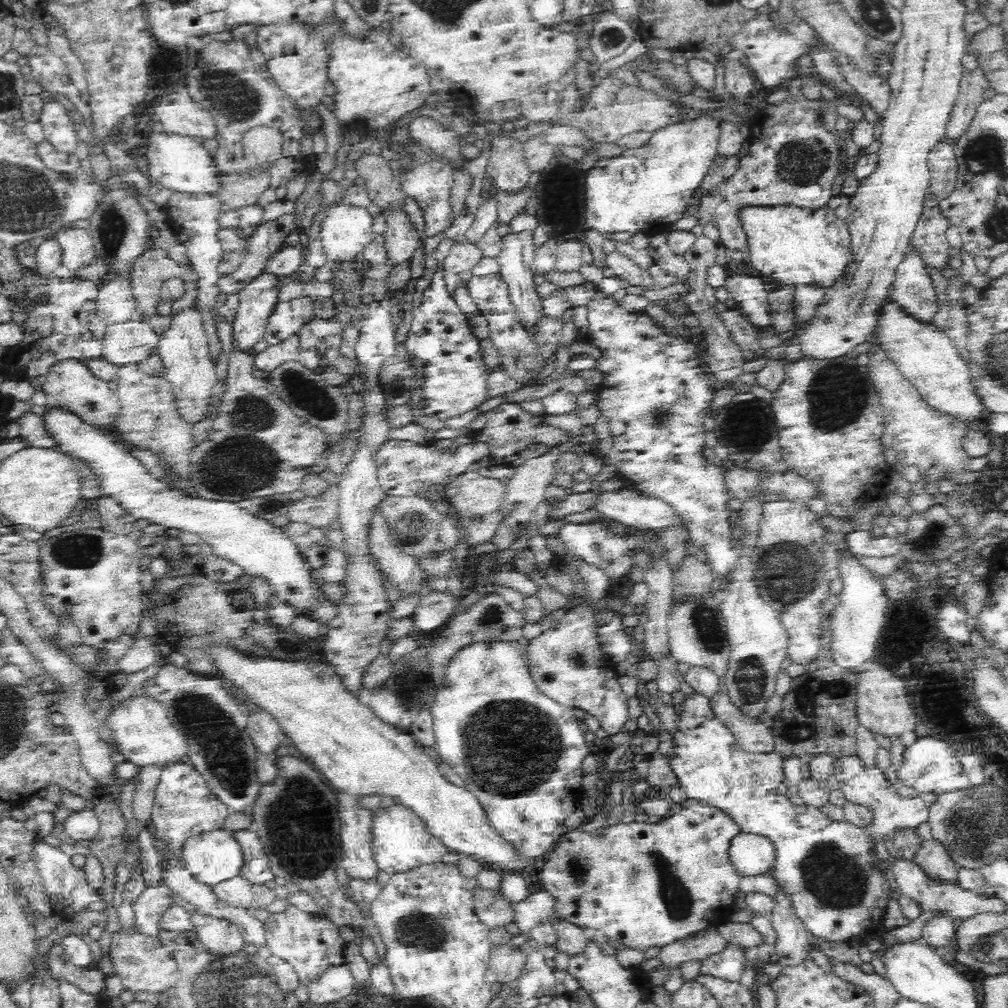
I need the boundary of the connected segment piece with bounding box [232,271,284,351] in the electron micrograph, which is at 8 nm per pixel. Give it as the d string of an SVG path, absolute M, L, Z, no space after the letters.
M263 271L238 294L238 316L236 316L234 324L232 324L234 339L238 341L236 342L238 349L242 351L252 351L255 344L264 340L264 334L270 316L274 314L274 308L276 308L276 304L278 304L278 286L282 284L284 283L280 282L280 278L278 278L276 274Z

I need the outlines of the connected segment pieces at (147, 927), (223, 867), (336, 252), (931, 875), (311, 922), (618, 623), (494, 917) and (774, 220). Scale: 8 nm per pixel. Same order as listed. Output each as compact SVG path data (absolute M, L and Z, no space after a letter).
M162 880L156 887L146 887L132 906L135 912L135 926L138 926L142 934L159 936L162 931L160 919L168 908L176 905L176 896L180 897L180 894L172 891Z
M214 830L208 834L189 838L183 848L185 868L194 880L208 887L216 887L230 878L242 877L244 853L236 837L226 830Z
M334 205L320 222L320 241L328 263L353 261L372 240L374 216L366 207Z
M921 841L914 862L928 875L928 880L937 882L938 885L958 884L960 867L952 860L940 841Z
M288 905L281 913L272 913L265 922L266 944L272 956L293 966L299 982L306 988L328 968L345 964L344 944L340 930L328 917L308 914Z
M615 614L613 619L597 630L601 650L616 663L624 662L626 654L636 652L630 644L625 628L622 626L622 616Z
M477 887L473 891L473 907L476 917L488 929L506 926L514 921L514 905L501 896L500 890L493 892Z
M792 205L752 207L742 212L742 219L748 235L747 258L760 275L769 281L778 282L781 286L816 286L827 291L836 286L840 278L846 277L848 266L852 266L853 252L848 225L844 219L836 217L834 209L828 205L813 211Z

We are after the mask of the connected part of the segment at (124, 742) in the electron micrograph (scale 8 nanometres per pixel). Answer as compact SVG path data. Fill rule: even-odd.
M139 692L139 697L129 697L110 709L104 720L112 730L112 739L118 751L126 757L126 761L136 767L158 766L182 762L188 753L188 740L180 733L178 727L169 723L167 709L155 698Z

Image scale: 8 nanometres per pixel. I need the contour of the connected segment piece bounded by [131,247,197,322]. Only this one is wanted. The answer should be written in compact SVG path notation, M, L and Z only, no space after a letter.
M146 249L135 260L131 272L133 296L136 309L132 321L144 322L146 318L158 315L158 305L162 302L162 285L170 279L195 282L197 275L184 266L179 266L168 257L165 249Z

